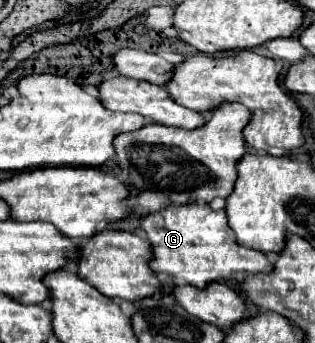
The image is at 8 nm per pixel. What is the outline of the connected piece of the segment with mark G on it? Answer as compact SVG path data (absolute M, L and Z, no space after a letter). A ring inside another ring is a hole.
M206 203L162 207L156 213L140 217L140 227L152 245L152 259L148 261L150 269L168 273L178 283L204 287L210 281L232 279L236 273L260 273L272 269L272 263L264 253L238 245L234 231L228 227L226 213L214 211Z

